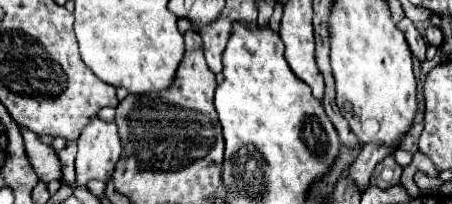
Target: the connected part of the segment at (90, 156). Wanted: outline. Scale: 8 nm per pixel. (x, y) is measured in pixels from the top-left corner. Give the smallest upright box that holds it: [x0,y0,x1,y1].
[76,117,120,185]

